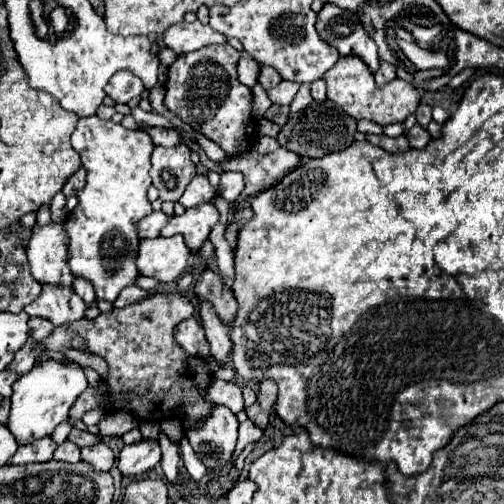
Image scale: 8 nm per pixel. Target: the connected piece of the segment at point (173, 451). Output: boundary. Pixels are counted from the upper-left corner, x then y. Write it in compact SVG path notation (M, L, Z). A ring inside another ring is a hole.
M159 431L158 442L160 442L160 448L162 448L162 470L166 474L166 480L168 484L174 484L176 478L178 478L178 466L180 466L180 452L178 452L178 446L164 434Z

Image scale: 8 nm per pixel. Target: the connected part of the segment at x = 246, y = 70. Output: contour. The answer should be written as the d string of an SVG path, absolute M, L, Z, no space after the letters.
M242 52L238 60L238 80L252 88L258 82L258 74L260 74L260 64L256 64L248 52Z

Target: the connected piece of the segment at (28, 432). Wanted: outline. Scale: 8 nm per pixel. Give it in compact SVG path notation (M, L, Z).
M48 358L36 362L34 368L20 376L12 388L14 394L10 398L12 412L8 418L8 430L14 434L18 444L28 444L46 434L52 434L60 422L68 420L68 412L78 400L78 396L88 388L88 380L84 368L78 362Z

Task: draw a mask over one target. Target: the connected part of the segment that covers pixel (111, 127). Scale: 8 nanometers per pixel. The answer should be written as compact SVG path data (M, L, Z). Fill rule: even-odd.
M98 116L80 118L78 126L72 134L72 148L82 158L82 168L86 168L86 186L78 192L78 206L68 214L64 222L64 232L68 234L68 266L74 276L86 278L94 290L98 300L114 302L122 288L132 286L140 276L136 258L138 258L138 222L152 214L152 206L148 200L150 186L150 154L154 150L154 142L148 138L144 130L128 130L122 124L114 124L112 120L102 120Z

